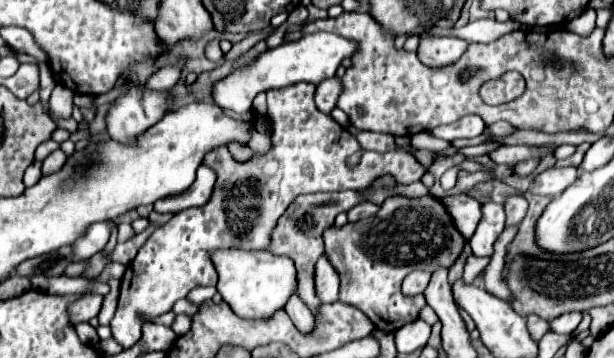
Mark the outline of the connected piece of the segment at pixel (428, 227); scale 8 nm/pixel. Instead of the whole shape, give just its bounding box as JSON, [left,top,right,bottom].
[325,194,467,332]

